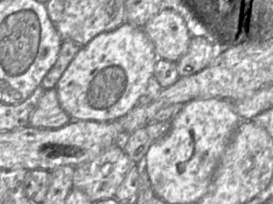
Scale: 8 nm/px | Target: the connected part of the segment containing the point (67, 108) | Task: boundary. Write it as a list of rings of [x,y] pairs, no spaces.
[[[124,22],[114,31],[103,32],[82,46],[56,84],[58,101],[71,120],[110,122],[129,113],[145,93],[149,79],[154,76],[157,55],[144,30]]]

